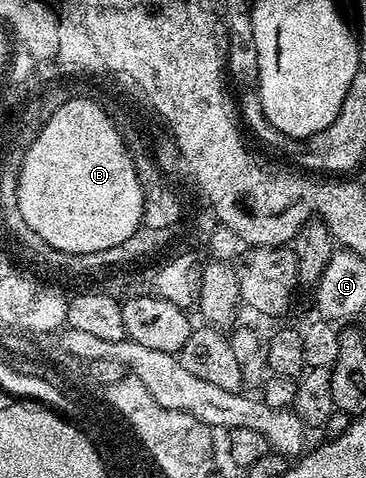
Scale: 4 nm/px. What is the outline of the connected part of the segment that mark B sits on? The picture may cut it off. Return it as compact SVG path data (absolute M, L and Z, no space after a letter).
M81 97L66 98L67 107L56 114L56 119L44 119L40 134L40 143L35 143L32 152L26 153L26 163L20 167L20 178L17 181L17 207L20 217L25 219L26 225L37 234L40 241L46 242L55 250L65 251L70 254L92 254L99 250L109 249L118 242L126 240L129 229L136 231L144 221L144 198L142 185L138 181L138 173L132 164L132 155L122 137L114 137L116 127L110 117L104 112L103 106L97 100Z

